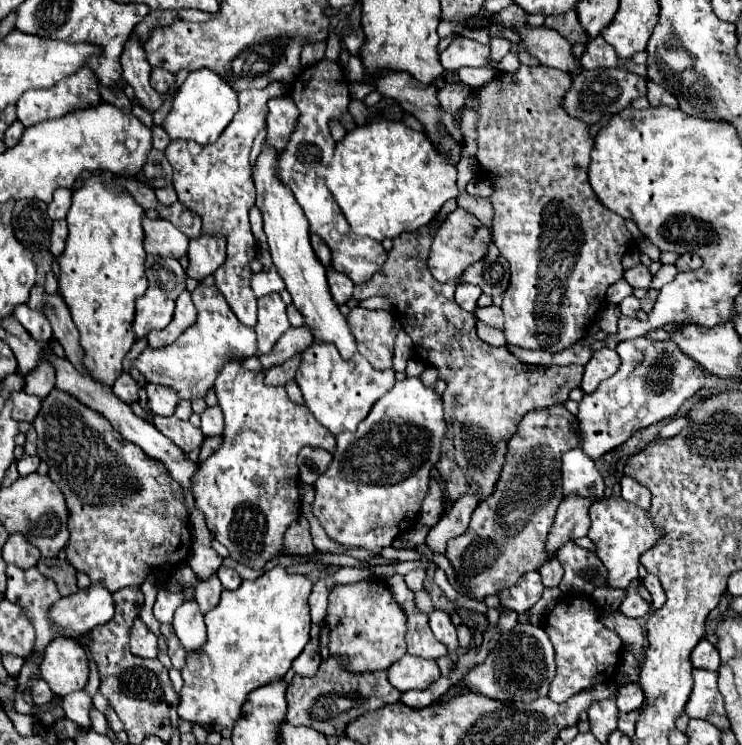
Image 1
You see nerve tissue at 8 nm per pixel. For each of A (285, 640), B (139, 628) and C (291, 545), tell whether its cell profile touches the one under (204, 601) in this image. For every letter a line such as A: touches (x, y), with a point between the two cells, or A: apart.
A: touches (216, 603)
B: apart
C: apart

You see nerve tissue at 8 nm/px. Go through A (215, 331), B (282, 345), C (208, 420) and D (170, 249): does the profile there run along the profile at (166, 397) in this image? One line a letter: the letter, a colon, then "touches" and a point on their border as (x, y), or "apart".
A: touches (167, 389)
B: apart
C: apart
D: apart

